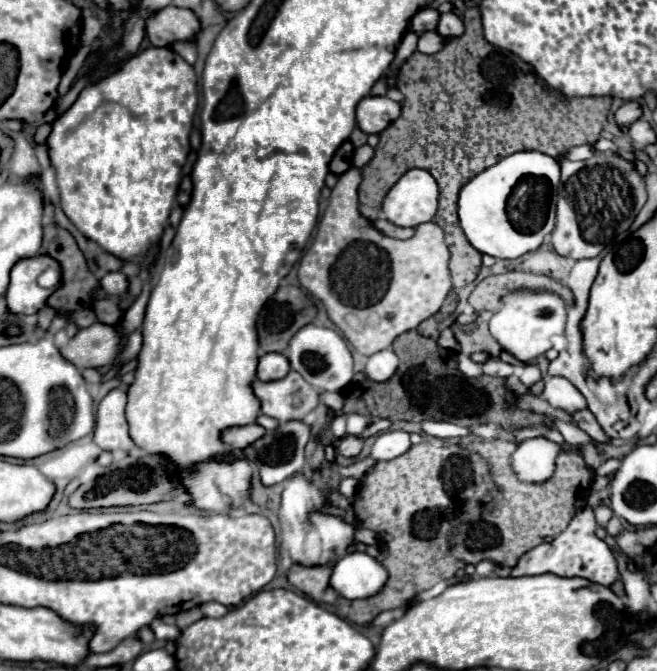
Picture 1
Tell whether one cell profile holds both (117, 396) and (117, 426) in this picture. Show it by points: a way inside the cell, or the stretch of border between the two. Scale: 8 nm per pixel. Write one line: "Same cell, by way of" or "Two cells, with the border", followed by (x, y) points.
Same cell, by way of (114, 411)

